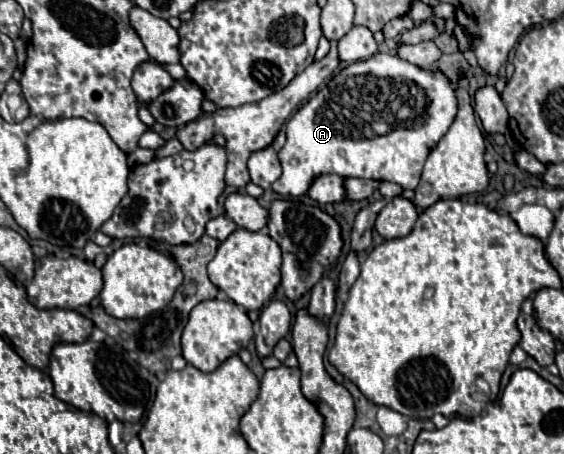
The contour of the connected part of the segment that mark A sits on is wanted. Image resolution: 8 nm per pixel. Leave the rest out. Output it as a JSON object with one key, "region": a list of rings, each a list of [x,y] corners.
{"region":[[[390,53],[346,65],[286,123],[288,141],[278,151],[282,175],[272,189],[298,197],[322,173],[392,181],[414,189],[430,149],[446,135],[456,111],[456,93],[440,71],[420,69]]]}

